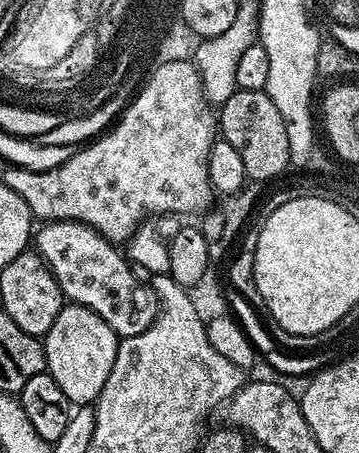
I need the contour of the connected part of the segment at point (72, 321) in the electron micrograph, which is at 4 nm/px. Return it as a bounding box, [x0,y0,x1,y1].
[43,303,119,406]

